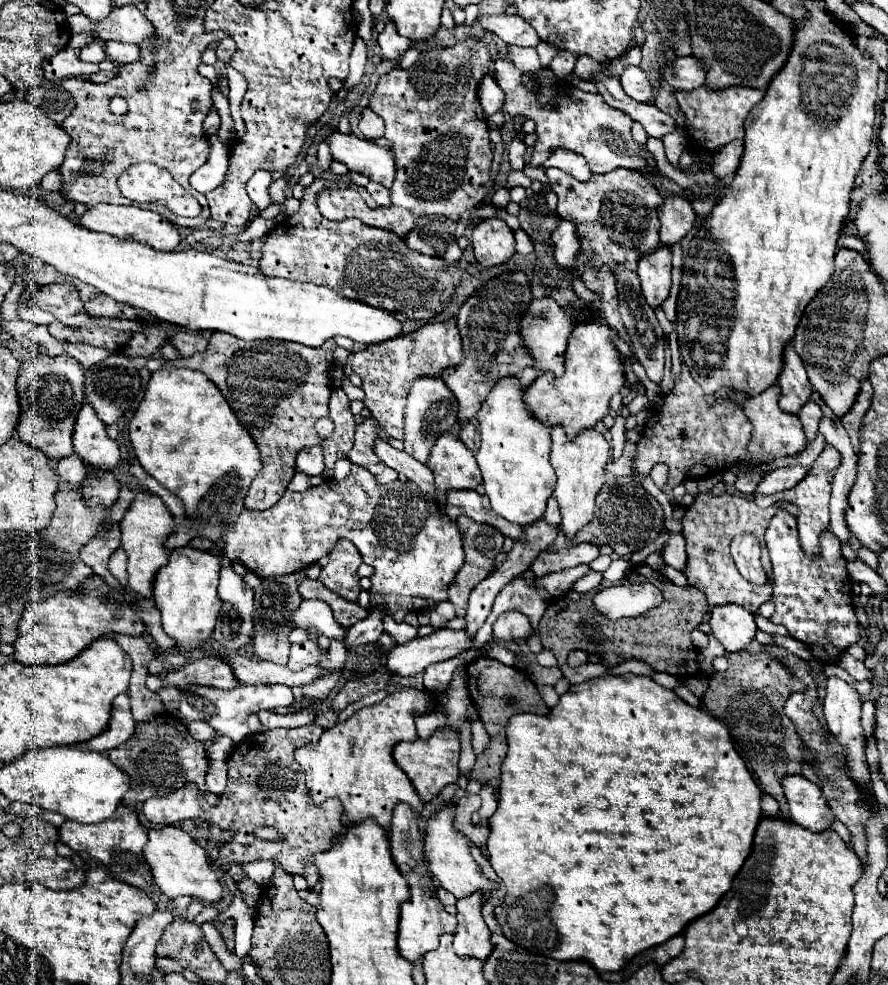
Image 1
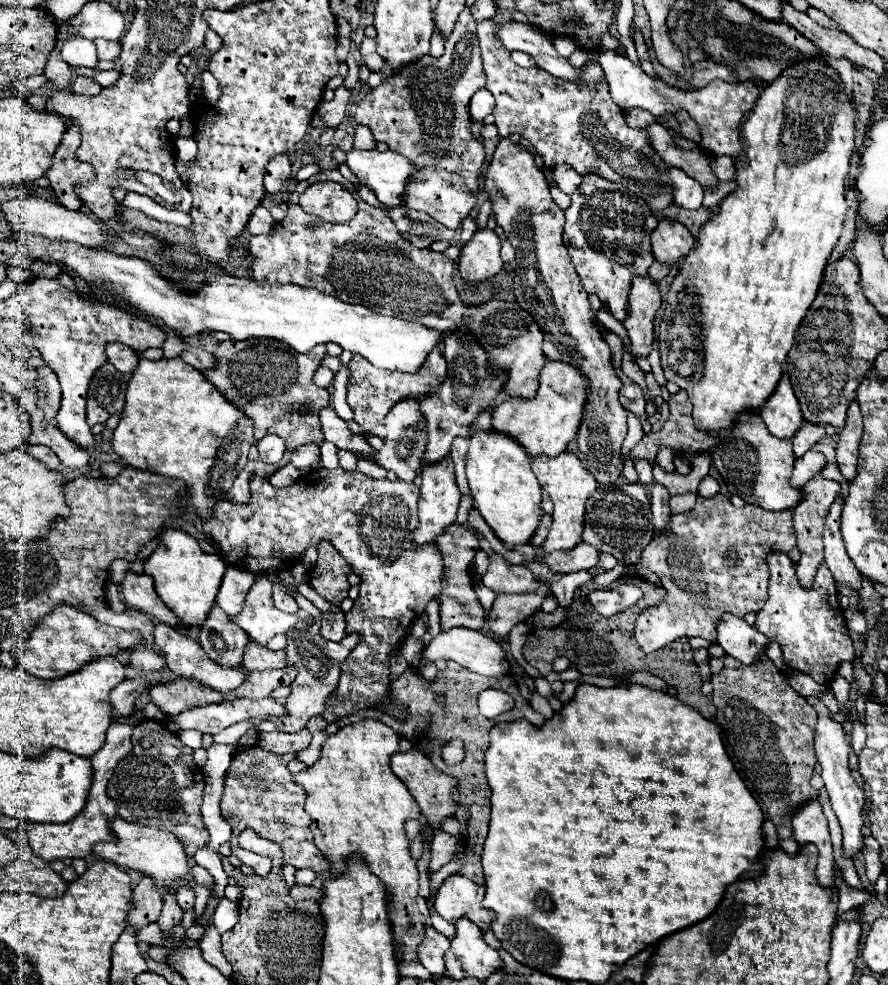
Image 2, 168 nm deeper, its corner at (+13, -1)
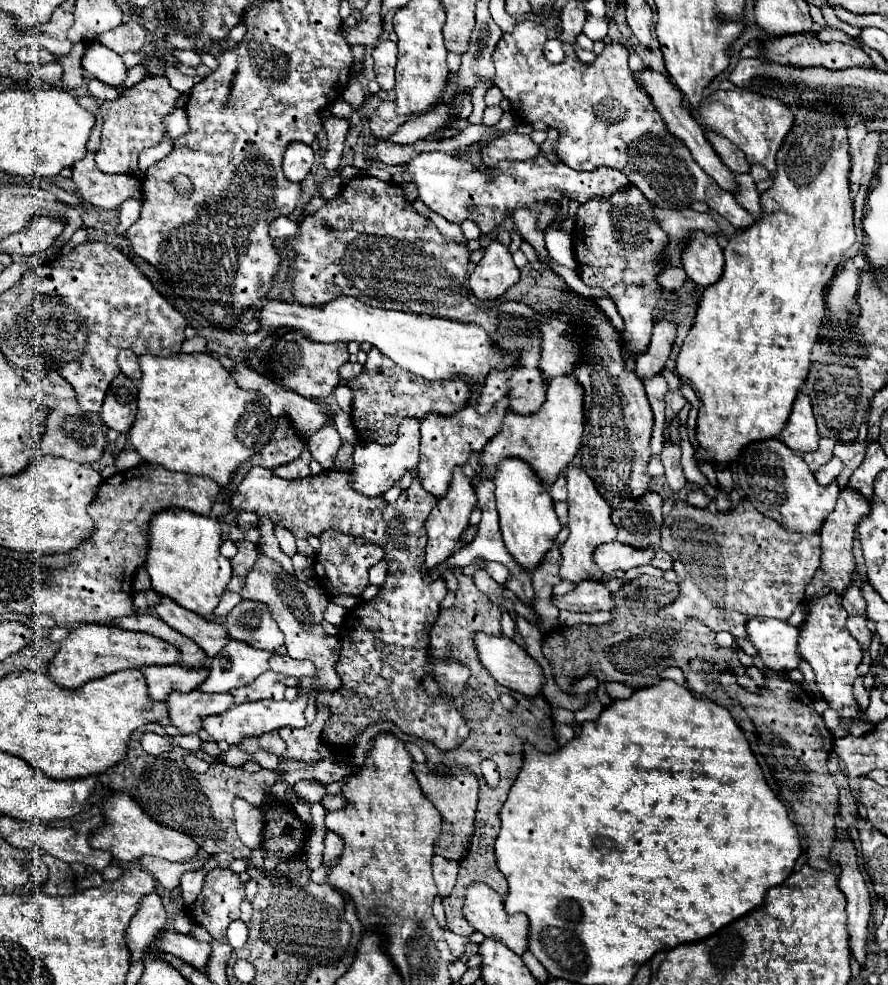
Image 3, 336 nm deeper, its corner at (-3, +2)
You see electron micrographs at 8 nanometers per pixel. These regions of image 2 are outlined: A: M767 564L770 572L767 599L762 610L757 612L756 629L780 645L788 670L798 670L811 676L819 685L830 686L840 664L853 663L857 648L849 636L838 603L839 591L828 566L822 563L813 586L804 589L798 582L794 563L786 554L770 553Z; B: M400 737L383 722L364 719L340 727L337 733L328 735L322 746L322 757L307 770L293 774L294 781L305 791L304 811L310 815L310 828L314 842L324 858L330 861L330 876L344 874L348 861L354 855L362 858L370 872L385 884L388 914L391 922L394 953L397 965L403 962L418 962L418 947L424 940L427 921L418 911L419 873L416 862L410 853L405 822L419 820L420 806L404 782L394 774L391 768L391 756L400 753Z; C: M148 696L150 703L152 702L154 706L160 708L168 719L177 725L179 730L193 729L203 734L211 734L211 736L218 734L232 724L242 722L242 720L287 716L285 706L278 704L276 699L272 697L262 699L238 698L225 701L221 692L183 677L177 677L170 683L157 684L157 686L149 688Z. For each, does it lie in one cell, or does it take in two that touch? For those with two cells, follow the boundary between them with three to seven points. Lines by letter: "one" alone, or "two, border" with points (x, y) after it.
A: one
B: one
C: two, border (224, 701), (197, 705), (177, 715), (170, 715), (168, 717)

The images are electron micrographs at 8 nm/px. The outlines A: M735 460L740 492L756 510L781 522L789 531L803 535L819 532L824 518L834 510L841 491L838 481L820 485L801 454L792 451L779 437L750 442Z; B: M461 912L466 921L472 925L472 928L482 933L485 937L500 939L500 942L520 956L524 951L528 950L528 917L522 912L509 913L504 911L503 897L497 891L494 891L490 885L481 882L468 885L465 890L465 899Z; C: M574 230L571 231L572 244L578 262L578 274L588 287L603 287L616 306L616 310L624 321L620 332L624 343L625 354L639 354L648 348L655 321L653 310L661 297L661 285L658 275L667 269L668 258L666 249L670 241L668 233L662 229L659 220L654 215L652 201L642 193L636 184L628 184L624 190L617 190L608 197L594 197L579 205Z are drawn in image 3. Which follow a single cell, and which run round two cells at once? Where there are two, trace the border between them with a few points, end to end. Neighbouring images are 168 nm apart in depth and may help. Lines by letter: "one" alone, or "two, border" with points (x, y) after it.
A: one
B: one
C: one

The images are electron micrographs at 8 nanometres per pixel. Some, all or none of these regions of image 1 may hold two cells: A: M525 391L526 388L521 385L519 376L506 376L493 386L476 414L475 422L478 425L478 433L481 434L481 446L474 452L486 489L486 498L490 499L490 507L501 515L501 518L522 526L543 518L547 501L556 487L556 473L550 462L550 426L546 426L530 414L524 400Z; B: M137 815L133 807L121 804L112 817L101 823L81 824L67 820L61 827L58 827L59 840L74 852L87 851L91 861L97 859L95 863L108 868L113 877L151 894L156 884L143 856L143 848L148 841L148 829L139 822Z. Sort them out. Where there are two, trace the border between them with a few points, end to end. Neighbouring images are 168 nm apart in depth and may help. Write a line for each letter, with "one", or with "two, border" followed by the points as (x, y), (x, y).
A: one
B: one

